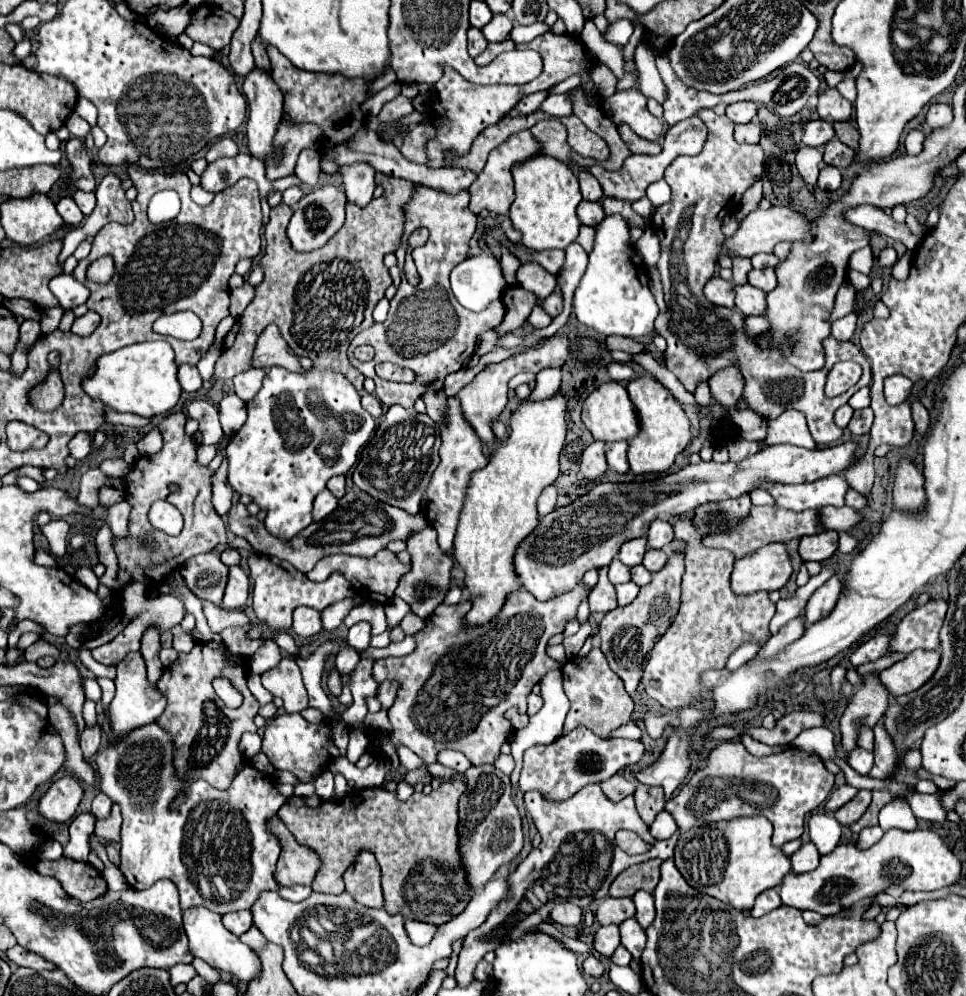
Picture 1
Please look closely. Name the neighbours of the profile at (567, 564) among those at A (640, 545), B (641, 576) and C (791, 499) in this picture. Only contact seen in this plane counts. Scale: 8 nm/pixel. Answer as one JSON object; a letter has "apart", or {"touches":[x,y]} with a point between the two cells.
{"A":{"touches":[627,541]},"B":"apart","C":{"touches":[802,482]}}

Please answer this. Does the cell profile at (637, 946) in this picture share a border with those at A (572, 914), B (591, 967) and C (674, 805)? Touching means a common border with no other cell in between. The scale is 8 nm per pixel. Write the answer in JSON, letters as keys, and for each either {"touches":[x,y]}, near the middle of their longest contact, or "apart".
{"A":"apart","B":"apart","C":"apart"}

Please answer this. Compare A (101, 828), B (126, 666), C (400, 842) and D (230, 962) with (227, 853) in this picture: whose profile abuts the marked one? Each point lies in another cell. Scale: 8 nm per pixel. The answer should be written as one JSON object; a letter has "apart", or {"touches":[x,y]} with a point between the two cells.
{"A":{"touches":[119,833]},"B":{"touches":[110,720]},"C":{"touches":[280,806]},"D":{"touches":[206,907]}}

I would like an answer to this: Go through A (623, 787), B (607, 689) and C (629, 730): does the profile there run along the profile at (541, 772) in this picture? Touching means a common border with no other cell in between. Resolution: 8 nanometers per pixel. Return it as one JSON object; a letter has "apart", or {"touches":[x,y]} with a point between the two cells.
{"A":{"touches":[608,778]},"B":{"touches":[588,729]},"C":{"touches":[626,738]}}

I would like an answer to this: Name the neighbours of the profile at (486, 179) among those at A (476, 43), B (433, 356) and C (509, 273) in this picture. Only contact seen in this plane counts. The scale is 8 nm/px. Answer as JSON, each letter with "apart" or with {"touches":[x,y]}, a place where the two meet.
{"A":"apart","B":{"touches":[468,204]},"C":"apart"}

